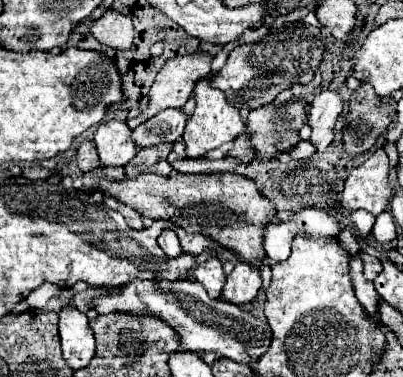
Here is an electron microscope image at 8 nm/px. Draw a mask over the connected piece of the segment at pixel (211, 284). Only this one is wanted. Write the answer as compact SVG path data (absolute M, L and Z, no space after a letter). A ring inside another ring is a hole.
M210 256L208 260L200 262L196 268L194 268L194 278L206 288L206 292L212 296L212 298L218 298L220 292L222 292L222 286L224 286L224 270L222 270L222 264L218 258Z

